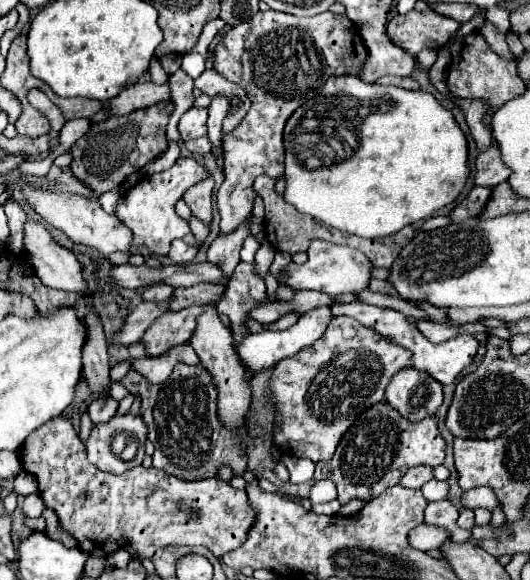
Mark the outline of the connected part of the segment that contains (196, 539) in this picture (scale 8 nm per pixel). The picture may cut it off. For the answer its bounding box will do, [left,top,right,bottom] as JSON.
[21,416,257,558]

